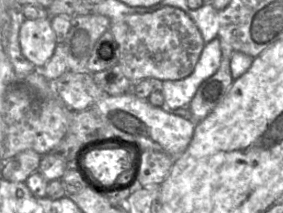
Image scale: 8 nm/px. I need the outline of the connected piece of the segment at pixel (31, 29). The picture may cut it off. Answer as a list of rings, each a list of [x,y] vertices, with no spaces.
[[[50,18],[25,19],[20,27],[19,43],[22,54],[36,68],[42,68],[57,45]]]

